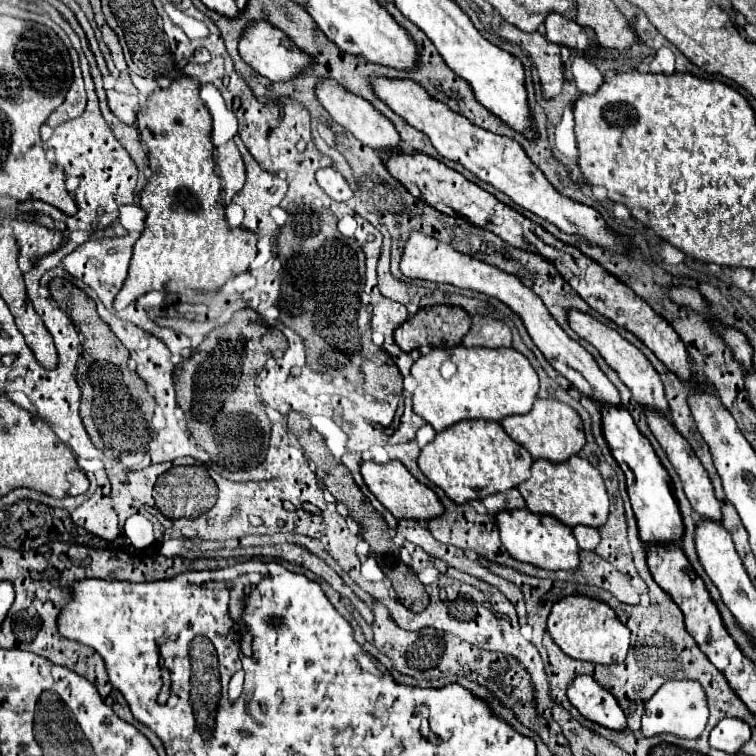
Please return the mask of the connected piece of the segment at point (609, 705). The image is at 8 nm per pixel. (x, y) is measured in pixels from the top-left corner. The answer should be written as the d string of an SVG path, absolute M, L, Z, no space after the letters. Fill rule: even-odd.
M577 676L567 690L567 696L583 718L609 730L627 730L627 720L621 706L613 694L601 688L591 676Z

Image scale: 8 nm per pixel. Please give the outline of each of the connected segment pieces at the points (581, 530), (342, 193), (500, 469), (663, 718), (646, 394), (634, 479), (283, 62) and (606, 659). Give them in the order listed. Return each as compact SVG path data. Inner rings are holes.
M575 526L573 534L579 542L581 550L595 550L599 544L599 530L591 526Z
M321 168L315 172L315 178L317 178L317 184L323 188L323 192L337 202L347 202L353 196L349 184L335 168Z
M463 420L439 432L433 442L423 446L417 464L425 478L439 486L455 504L465 504L525 482L531 476L533 458L505 434L499 422Z
M669 680L665 682L651 700L645 702L645 712L641 720L641 734L645 738L653 738L657 734L673 734L685 740L697 738L707 724L709 710L707 710L707 700L703 694L701 684L695 680Z
M569 310L567 312L567 322L571 326L571 330L587 340L591 346L595 346L599 350L599 354L603 356L603 360L619 374L619 378L623 380L625 386L629 386L629 390L633 392L633 398L639 402L639 404L657 404L657 408L661 408L661 412L665 412L669 418L669 406L667 406L667 400L665 400L665 392L663 392L663 384L661 384L661 378L657 376L655 368L651 366L651 362L645 358L645 354L635 348L631 342L627 342L617 330L601 324L599 320L595 320L593 316L585 314L585 312L579 312L579 310Z
M599 404L599 410L601 410L601 422L603 422L603 436L627 480L627 494L629 494L629 500L637 518L639 536L643 544L667 544L669 540L679 542L683 536L681 512L673 496L671 478L667 470L663 468L663 464L659 462L651 442L637 430L625 406Z
M257 20L245 26L241 38L239 38L239 56L263 78L271 82L285 82L297 78L297 74L305 68L311 68L309 56L305 56L291 40L285 36L283 30L275 28L267 20Z
M577 594L565 596L553 604L551 614L547 618L547 632L567 656L593 664L623 662L623 656L627 656L629 650L631 636L631 632L619 622L615 612L607 604Z

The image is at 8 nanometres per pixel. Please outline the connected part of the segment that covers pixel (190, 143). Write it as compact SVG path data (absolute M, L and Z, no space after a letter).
M179 78L179 80L173 80L169 88L163 88L163 90L157 90L153 92L147 102L145 102L145 108L147 108L147 114L137 114L137 128L139 128L139 136L141 140L147 144L149 148L149 168L151 168L151 178L147 180L143 192L139 194L141 198L141 208L145 210L147 218L145 218L145 228L139 236L139 240L135 242L135 248L133 248L133 258L131 258L131 266L129 266L129 274L127 274L127 280L123 284L123 288L119 290L119 294L115 296L113 300L113 308L115 310L123 310L127 308L131 302L135 302L141 294L147 294L151 290L159 290L159 292L183 292L183 288L191 288L191 290L219 290L229 278L245 272L251 262L255 260L257 256L257 234L249 232L249 230L243 230L243 228L229 228L227 226L227 220L225 220L225 210L223 210L223 202L221 202L221 180L219 176L215 174L215 162L213 162L213 144L211 144L211 114L209 110L205 108L203 100L199 98L199 82L195 78Z

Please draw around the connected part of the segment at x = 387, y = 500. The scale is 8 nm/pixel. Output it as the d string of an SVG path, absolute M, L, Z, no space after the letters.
M373 460L361 462L361 476L367 488L373 492L373 496L395 516L395 518L411 518L411 520L429 520L433 516L439 516L443 512L443 504L439 502L437 494L427 488L425 484L417 482L413 476L409 476L409 470L399 462L391 460L387 464L377 464Z

